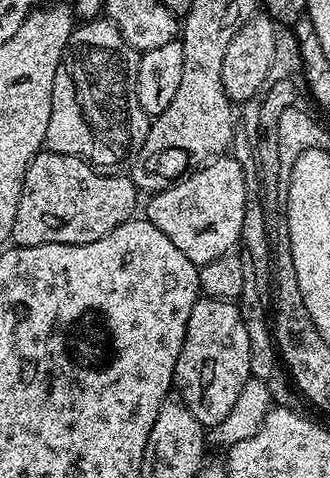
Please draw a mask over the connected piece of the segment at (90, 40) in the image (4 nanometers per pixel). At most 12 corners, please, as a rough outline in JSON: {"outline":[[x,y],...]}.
{"outline":[[81,22],[54,77],[47,150],[120,169],[150,116],[141,52]]}

